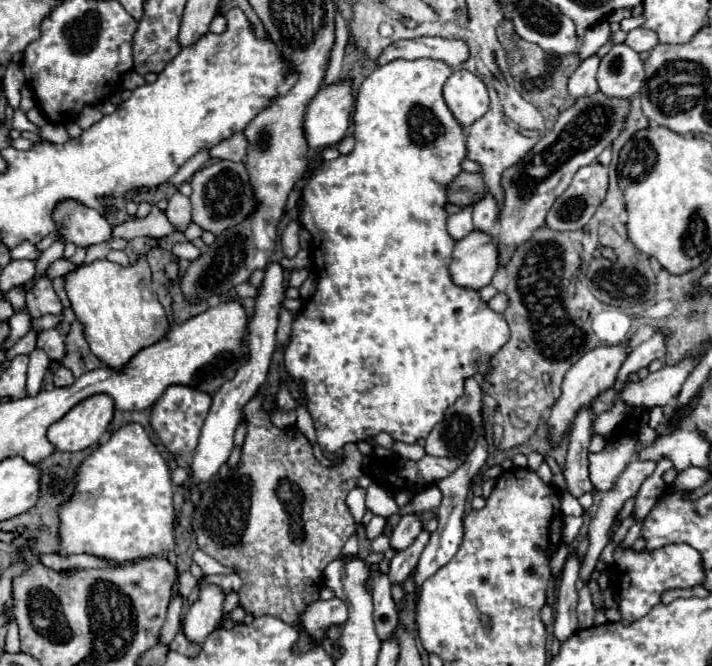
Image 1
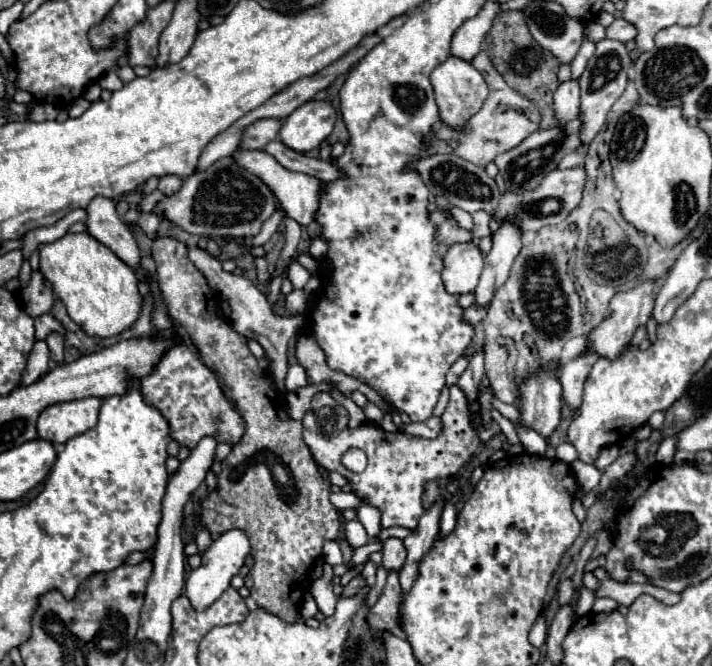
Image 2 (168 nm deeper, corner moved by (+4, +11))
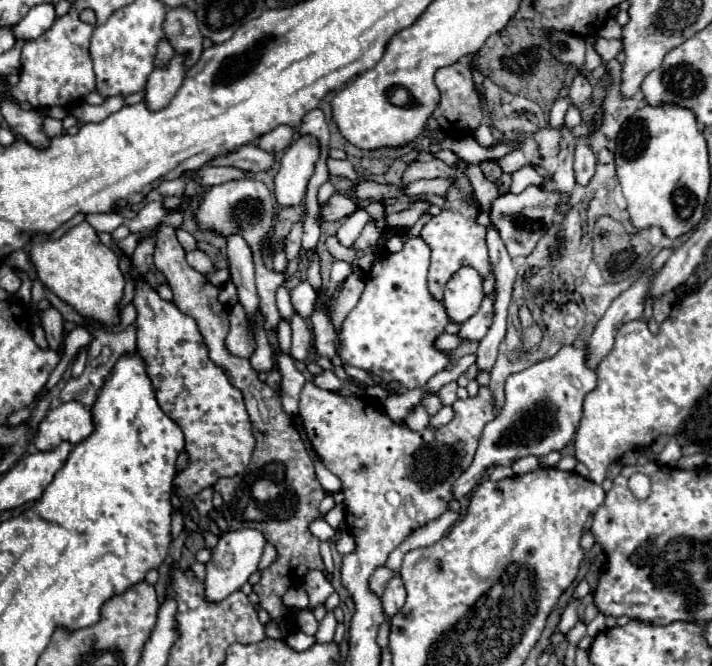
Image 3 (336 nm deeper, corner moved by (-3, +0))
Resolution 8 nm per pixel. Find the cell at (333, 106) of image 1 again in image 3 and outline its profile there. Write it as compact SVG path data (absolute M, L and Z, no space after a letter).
M298 136L284 152L280 170L274 178L276 200L282 206L298 204L306 194L306 184L314 172L314 164L320 158L320 142L316 136Z

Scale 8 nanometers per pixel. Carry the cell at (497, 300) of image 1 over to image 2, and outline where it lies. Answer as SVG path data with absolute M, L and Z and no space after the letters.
M471 305L469 309L465 309L463 311L463 321L465 323L479 323L479 321L483 321L483 317L487 315L487 309L477 309L477 305Z

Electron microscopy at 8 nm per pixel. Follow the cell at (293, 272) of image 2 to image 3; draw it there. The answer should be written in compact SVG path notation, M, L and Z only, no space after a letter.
M300 282L300 284L290 292L290 296L292 296L292 306L294 306L294 310L296 310L300 316L308 318L310 312L312 312L312 308L314 308L314 302L316 302L316 292L314 292L314 288L310 286L310 282Z

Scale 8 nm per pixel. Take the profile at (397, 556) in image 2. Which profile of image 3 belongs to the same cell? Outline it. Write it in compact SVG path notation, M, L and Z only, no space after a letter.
M400 574L392 576L392 580L388 582L388 588L382 594L382 606L384 606L384 614L386 616L394 616L406 600L406 592L404 592L404 582L400 580Z

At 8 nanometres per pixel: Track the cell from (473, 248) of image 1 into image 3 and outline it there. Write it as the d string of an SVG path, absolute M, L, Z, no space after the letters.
M460 268L460 272L448 280L444 290L444 306L448 318L454 322L466 322L480 308L482 298L482 276L474 268Z

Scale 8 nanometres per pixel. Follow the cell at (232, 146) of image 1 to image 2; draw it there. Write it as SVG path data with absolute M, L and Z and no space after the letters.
M259 119L253 125L249 125L243 133L241 149L263 149L269 141L277 139L277 133L281 129L279 119Z

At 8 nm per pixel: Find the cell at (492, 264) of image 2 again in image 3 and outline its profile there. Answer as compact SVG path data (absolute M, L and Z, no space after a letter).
M496 292L488 294L482 304L480 304L480 310L468 318L464 322L464 326L460 328L460 336L466 338L466 340L482 340L486 334L488 334L488 328L492 326L492 304L496 300Z

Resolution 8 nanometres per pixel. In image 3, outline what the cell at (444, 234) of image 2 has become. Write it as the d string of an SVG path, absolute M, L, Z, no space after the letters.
M432 160L432 162L412 162L402 178L402 184L408 184L412 180L418 178L436 178L436 176L454 176L454 184L450 186L450 190L446 192L444 200L446 206L440 210L442 214L434 216L430 220L430 224L420 232L420 236L426 240L426 244L432 250L432 264L430 264L430 272L428 272L428 290L432 292L434 298L442 300L442 292L444 292L444 284L450 280L450 276L460 268L460 266L472 266L476 268L482 276L486 276L490 272L490 258L488 258L488 250L486 250L486 228L476 224L476 216L478 210L474 206L468 206L464 202L464 196L468 196L472 192L472 186L468 182L468 178L464 176L464 166L466 162L460 160L460 168L450 168L446 166L442 160Z

